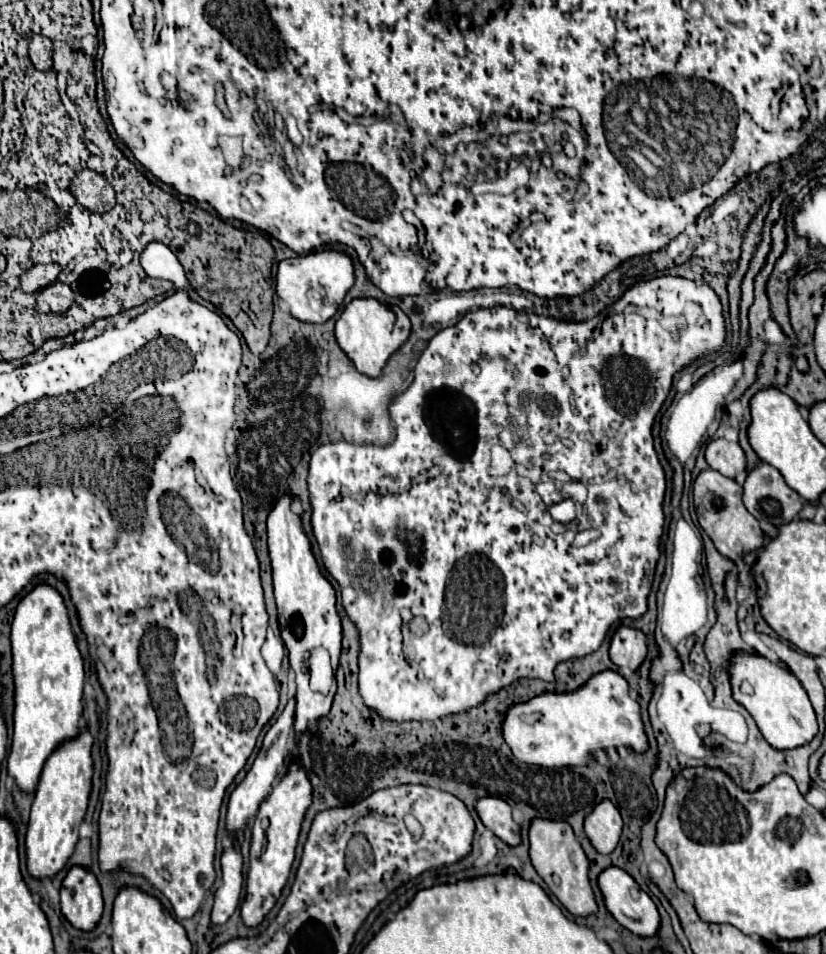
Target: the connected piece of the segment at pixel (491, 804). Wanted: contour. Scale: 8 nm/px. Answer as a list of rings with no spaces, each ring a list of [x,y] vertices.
[[[480,797],[476,803],[476,813],[480,821],[504,843],[520,843],[520,827],[512,819],[510,805],[500,797]]]

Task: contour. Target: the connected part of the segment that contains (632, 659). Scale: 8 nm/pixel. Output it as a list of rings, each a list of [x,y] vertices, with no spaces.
[[[620,625],[610,641],[610,659],[618,667],[640,667],[646,657],[646,635],[630,625]]]

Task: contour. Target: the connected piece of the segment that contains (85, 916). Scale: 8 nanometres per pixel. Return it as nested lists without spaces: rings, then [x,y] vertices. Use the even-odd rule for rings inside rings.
[[[72,865],[62,881],[60,909],[66,919],[82,929],[90,931],[102,917],[102,893],[100,883],[92,869],[84,865]]]

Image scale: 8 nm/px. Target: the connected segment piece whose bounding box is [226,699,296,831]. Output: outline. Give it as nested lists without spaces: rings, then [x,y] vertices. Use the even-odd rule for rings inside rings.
[[[290,699],[286,703],[286,707],[284,707],[282,715],[278,715],[278,719],[270,727],[270,731],[266,731],[262,747],[260,747],[260,751],[258,751],[258,755],[256,755],[250,771],[246,773],[246,777],[242,779],[242,783],[232,791],[230,803],[228,803],[228,819],[226,819],[226,829],[228,831],[242,831],[244,825],[246,825],[246,821],[256,815],[260,803],[270,795],[272,785],[278,779],[278,769],[284,765],[284,757],[288,753],[288,739],[290,739],[290,733],[294,729],[294,709],[296,709],[296,701]]]

